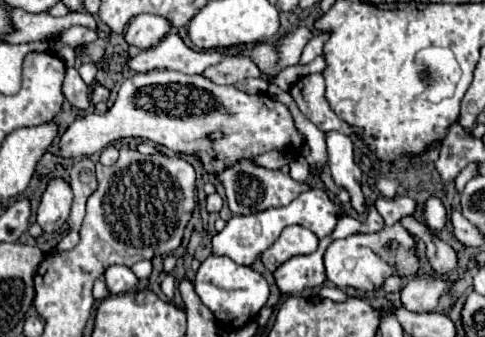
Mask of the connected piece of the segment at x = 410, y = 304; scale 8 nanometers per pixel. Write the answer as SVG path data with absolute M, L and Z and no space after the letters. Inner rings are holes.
M421 274L401 288L401 308L411 312L431 312L437 308L439 298L453 288L453 284L455 282L441 276Z

